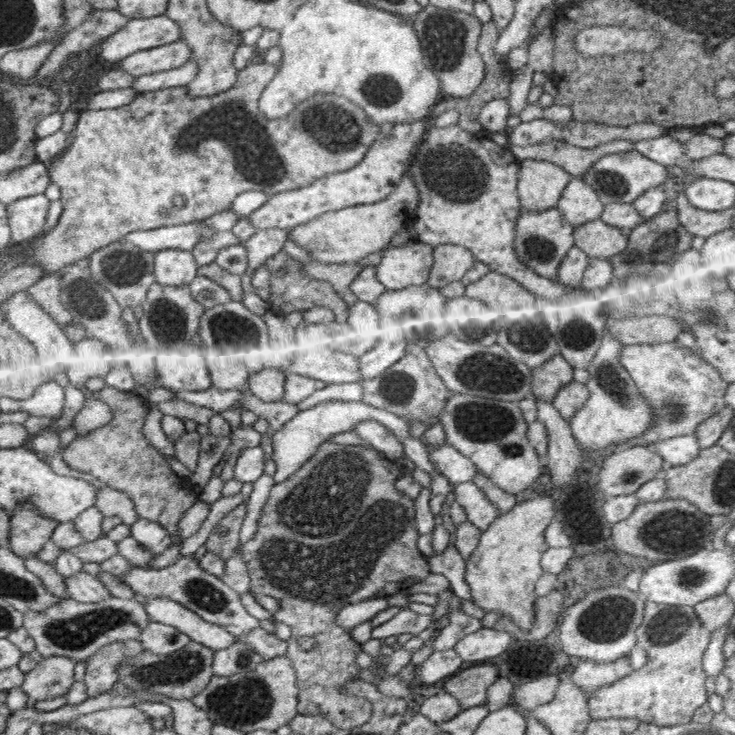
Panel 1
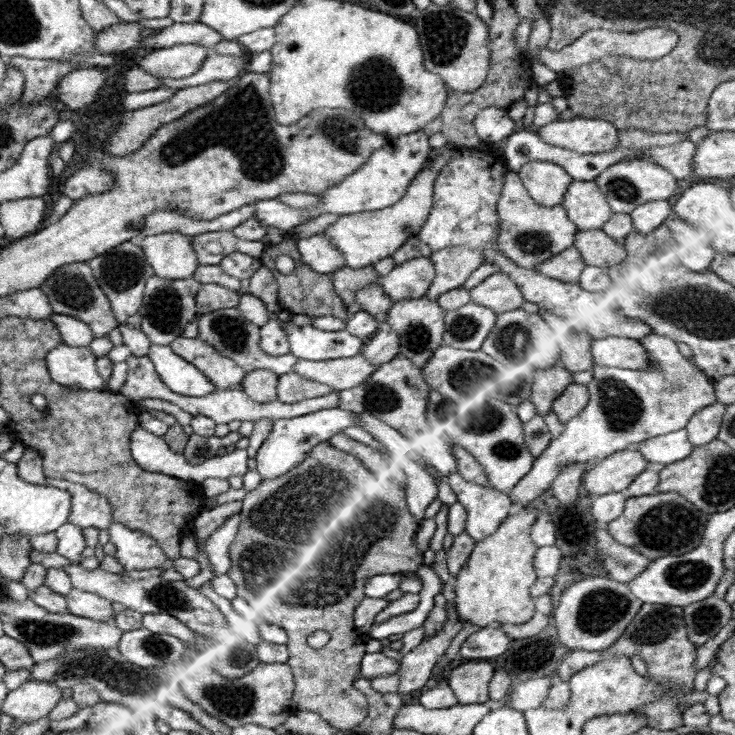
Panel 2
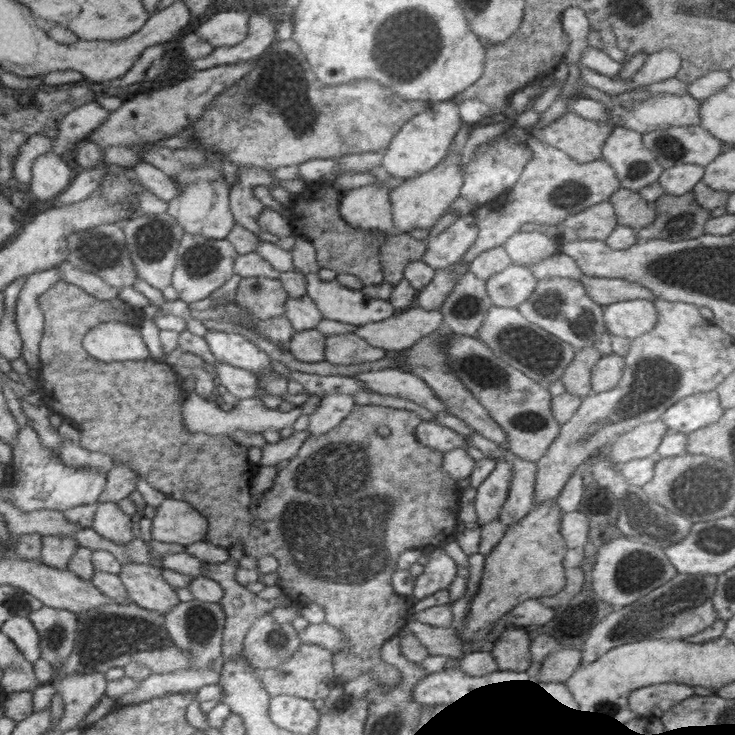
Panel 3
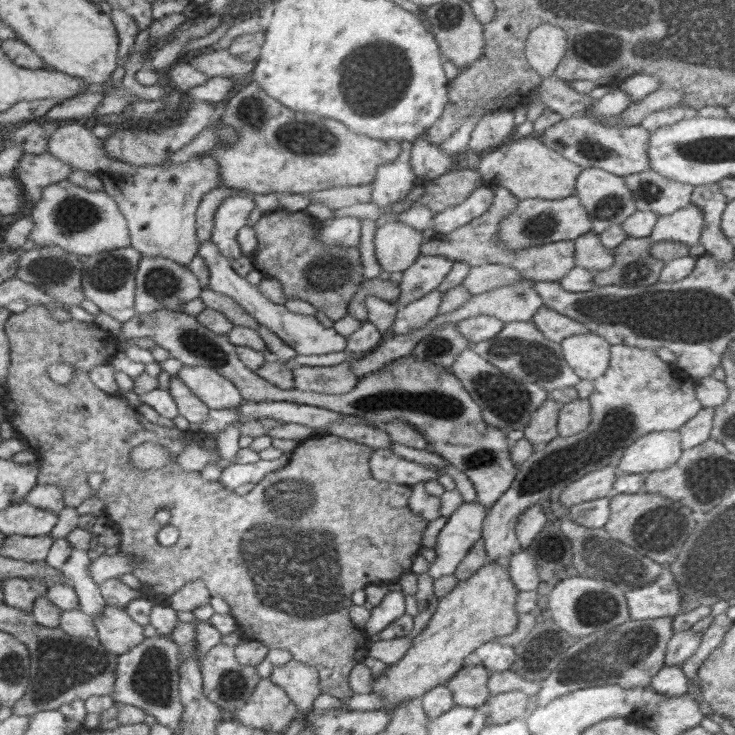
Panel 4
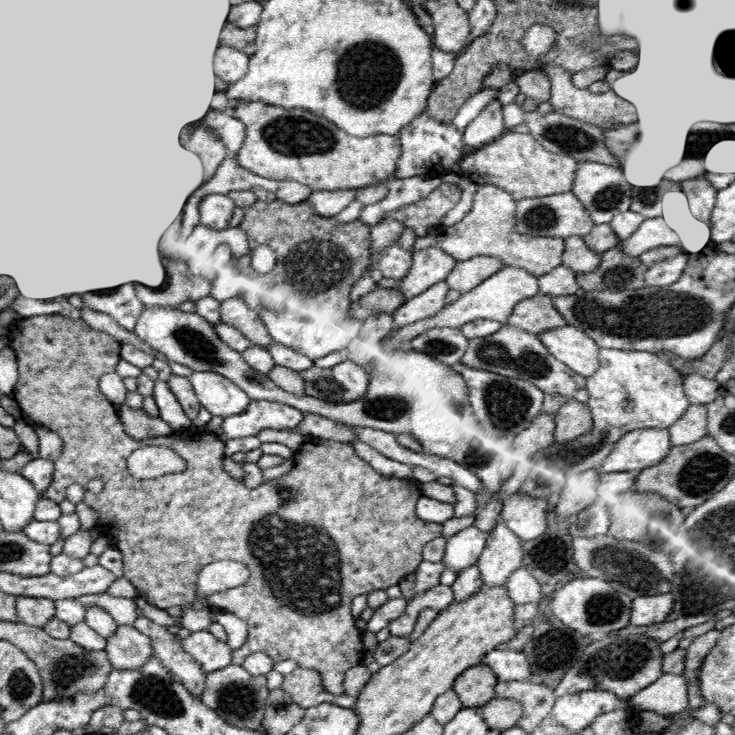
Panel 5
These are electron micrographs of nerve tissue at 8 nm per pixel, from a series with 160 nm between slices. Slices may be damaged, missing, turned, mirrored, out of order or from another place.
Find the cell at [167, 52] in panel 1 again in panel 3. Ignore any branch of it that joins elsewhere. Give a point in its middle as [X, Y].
[229, 29]

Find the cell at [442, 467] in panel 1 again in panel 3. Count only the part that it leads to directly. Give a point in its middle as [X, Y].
[393, 381]

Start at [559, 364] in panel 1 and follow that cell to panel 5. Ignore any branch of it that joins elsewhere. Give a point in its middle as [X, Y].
[540, 433]

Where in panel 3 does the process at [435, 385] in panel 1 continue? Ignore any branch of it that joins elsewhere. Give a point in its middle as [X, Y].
[428, 360]

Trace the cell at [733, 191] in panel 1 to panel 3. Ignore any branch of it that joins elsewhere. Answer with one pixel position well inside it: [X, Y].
[732, 172]

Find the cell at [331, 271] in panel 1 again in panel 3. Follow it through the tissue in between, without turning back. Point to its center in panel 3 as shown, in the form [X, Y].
[399, 250]

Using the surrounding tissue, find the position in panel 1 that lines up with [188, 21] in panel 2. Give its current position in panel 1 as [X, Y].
[186, 18]

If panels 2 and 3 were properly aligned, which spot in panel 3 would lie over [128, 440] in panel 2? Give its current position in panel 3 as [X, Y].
[171, 407]

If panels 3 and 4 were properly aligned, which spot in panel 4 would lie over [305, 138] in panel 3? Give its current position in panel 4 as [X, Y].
[273, 170]

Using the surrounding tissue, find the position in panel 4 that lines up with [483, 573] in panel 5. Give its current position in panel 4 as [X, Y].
[478, 570]

